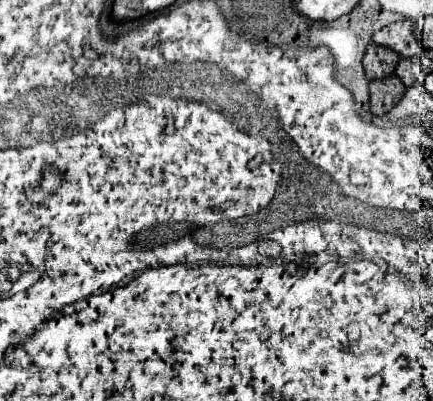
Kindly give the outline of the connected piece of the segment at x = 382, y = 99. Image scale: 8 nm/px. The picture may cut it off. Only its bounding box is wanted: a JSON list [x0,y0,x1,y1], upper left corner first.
[370,73,406,115]

